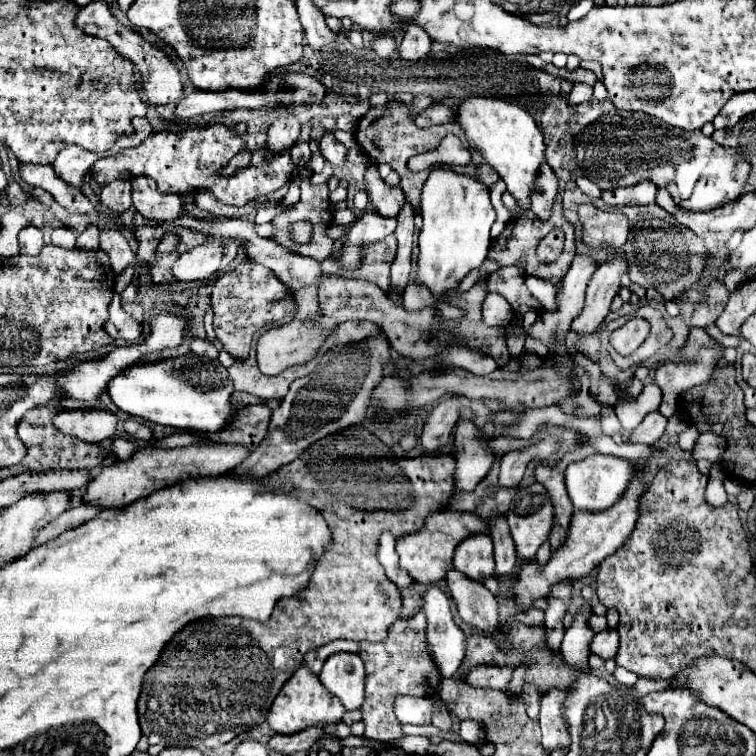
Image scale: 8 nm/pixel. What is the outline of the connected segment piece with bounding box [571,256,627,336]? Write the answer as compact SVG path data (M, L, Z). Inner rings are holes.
M619 256L609 258L597 268L587 286L585 306L581 314L571 322L573 332L585 336L599 330L599 326L605 322L605 316L611 312L609 304L613 296L619 292L619 272L627 272L627 262Z

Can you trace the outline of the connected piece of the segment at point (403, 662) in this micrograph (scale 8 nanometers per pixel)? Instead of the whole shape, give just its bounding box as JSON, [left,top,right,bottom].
[359,610,439,748]

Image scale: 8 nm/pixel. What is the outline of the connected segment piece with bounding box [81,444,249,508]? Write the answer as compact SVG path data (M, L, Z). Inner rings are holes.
M191 444L187 450L183 448L173 448L173 450L163 450L163 448L153 448L145 446L139 448L129 460L123 462L113 462L105 466L85 488L83 492L83 502L89 506L103 506L103 508L121 508L137 498L149 496L155 490L163 486L171 486L175 482L181 482L185 478L199 478L199 476L215 476L215 474L225 474L239 466L243 458L247 458L249 450L239 444Z

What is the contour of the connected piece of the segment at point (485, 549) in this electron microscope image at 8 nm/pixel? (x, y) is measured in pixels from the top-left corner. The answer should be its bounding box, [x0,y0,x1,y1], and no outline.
[453,534,495,582]

